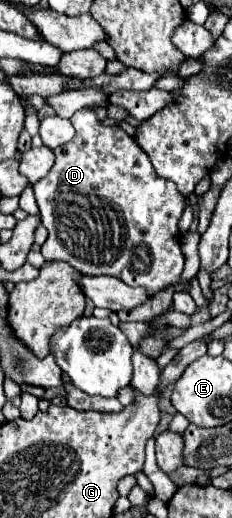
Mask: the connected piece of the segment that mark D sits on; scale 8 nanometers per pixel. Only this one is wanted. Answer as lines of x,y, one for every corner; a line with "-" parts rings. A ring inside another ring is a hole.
79,109
75,115
71,117
71,123
75,127
75,137
71,141
67,141
63,147
57,147
55,149
55,165
53,169
49,171
47,177
43,177
41,181
37,181
33,185
33,193
35,193
35,199
37,199
37,205
39,205
39,217
41,217
41,223
47,227
49,231
49,237
47,241
43,243
41,247
41,253
47,261
65,261
65,263
71,263
73,269
77,269
79,273
83,275
113,275
117,279
121,279
123,283
131,285
131,287
145,287
147,295
155,295
163,289
167,289
169,285
175,287
175,291
189,291
189,281
185,281
181,277
183,273
183,263
185,263
185,257
181,253
181,247
179,247
179,227
177,227
177,221
183,213
183,207
185,207
185,197
177,191
175,183
159,177
147,157
147,153
135,143
133,137
129,137
121,127
109,127
109,125
103,125
97,115
89,109

